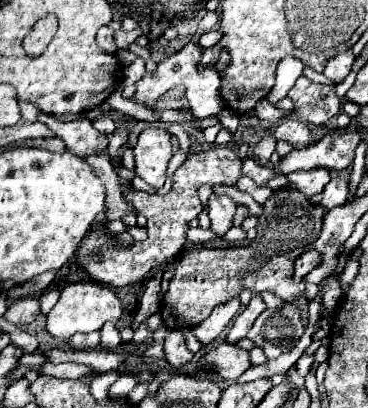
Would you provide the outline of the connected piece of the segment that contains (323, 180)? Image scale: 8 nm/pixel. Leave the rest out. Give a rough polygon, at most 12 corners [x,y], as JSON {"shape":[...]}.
{"shape":[[328,168],[288,174],[290,184],[308,198],[330,182]]}

